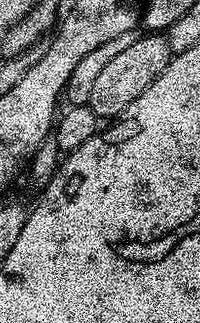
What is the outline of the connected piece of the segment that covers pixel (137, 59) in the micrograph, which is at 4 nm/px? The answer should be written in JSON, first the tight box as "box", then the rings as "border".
{"box":[85,33,173,119],"border":[[[147,33],[142,36],[136,41],[128,40],[124,49],[117,50],[96,71],[85,101],[100,119],[120,117],[125,107],[129,107],[133,99],[140,97],[145,87],[149,87],[149,83],[153,83],[153,79],[157,79],[157,75],[161,75],[161,71],[165,71],[165,67],[171,61],[173,54],[163,33]]]}

